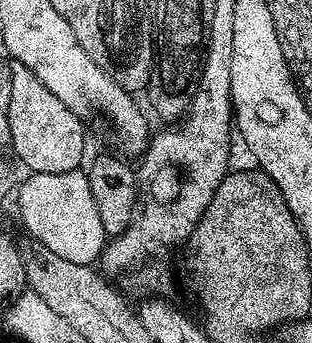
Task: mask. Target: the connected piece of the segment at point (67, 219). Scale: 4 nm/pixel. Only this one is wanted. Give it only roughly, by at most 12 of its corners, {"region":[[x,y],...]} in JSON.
{"region":[[80,169],[32,173],[16,198],[27,231],[91,266],[107,234]]}

